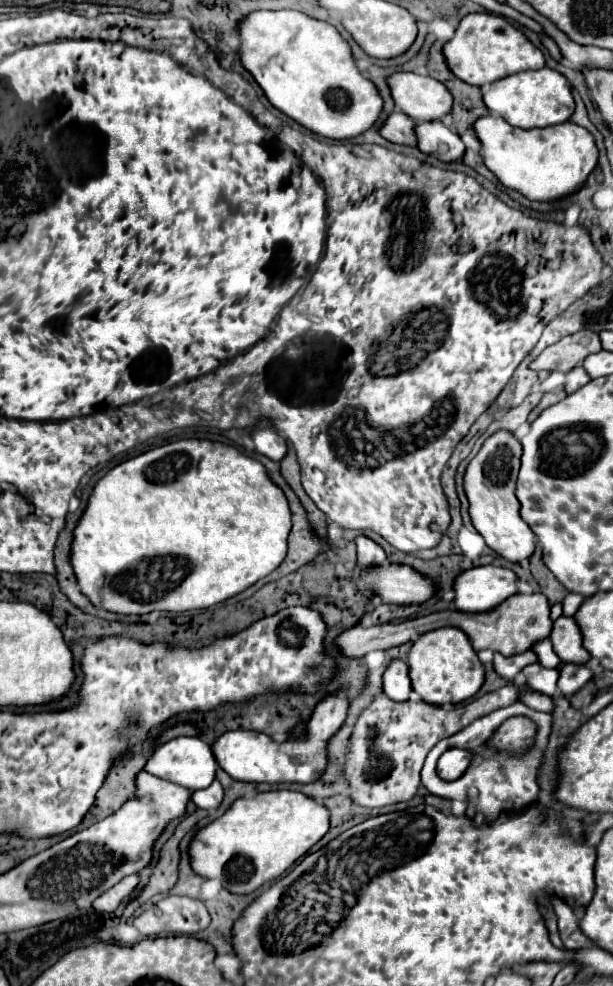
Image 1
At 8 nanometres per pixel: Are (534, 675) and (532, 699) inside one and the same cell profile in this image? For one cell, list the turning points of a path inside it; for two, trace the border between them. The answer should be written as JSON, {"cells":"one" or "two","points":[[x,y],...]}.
{"cells":"two","points":[[531,691],[546,694],[546,696],[551,696],[554,698]]}

